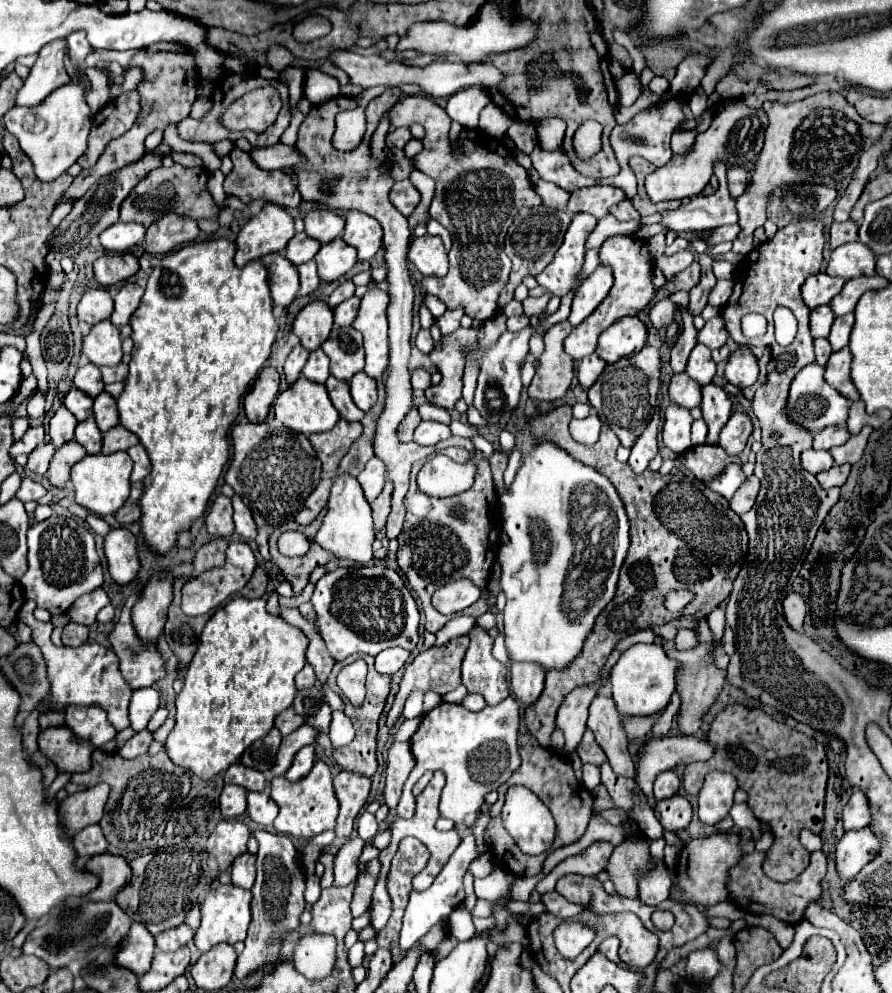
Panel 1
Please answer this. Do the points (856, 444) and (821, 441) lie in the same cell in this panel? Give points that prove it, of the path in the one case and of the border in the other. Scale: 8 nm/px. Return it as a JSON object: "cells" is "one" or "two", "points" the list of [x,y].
{"cells":"two","points":[[830,451],[833,448],[836,448],[837,446],[842,446],[843,444],[845,444],[845,442],[847,442],[847,440],[852,435]]}

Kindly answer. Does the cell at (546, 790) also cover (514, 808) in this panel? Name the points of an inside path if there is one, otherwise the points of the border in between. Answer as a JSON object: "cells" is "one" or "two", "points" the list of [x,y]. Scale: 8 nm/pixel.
{"cells":"two","points":[[508,787],[514,785],[525,786],[533,794],[536,794],[536,797],[539,797],[539,800],[549,808],[556,822],[556,834],[551,849]]}

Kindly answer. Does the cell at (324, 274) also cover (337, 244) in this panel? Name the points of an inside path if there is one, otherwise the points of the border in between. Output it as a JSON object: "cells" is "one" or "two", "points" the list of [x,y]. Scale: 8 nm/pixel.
{"cells":"one","points":[[332,260]]}

